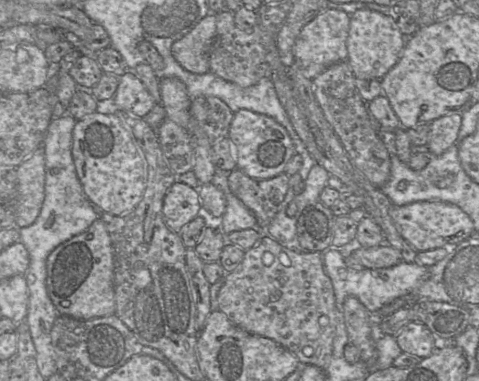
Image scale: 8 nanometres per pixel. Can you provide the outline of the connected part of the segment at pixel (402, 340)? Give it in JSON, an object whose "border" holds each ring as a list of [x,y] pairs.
{"border":[[[410,322],[396,336],[402,352],[428,358],[436,350],[436,338],[427,326],[420,322]]]}

